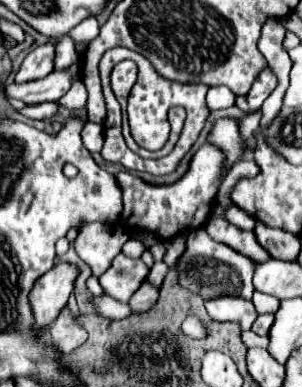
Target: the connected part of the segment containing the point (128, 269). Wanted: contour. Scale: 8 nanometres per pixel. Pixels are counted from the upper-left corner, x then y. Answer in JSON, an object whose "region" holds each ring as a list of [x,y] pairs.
{"region":[[[117,255],[111,267],[99,277],[99,283],[105,295],[127,303],[129,297],[137,291],[137,287],[145,281],[149,267],[141,259],[129,259],[125,255]]]}

